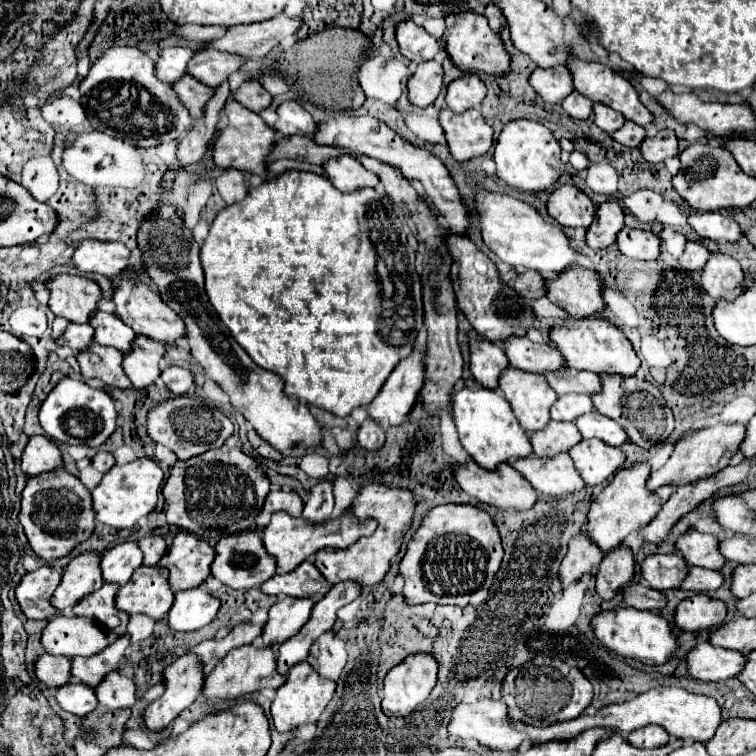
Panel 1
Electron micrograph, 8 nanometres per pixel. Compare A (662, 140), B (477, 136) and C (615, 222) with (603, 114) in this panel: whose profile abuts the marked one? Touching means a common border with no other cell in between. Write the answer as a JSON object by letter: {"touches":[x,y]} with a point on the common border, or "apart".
{"A":"apart","B":"apart","C":"apart"}

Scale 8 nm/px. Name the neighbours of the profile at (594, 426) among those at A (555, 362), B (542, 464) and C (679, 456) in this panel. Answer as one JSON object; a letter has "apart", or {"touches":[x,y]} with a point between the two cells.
{"A":"apart","B":"apart","C":"apart"}

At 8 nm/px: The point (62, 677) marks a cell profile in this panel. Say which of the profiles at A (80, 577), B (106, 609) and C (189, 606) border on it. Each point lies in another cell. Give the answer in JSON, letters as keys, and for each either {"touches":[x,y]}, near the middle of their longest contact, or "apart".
{"A":"apart","B":"apart","C":"apart"}

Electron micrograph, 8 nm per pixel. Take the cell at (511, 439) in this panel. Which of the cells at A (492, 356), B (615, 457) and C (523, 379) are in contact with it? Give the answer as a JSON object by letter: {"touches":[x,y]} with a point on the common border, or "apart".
{"A":{"touches":[488,388]},"B":"apart","C":{"touches":[511,411]}}

